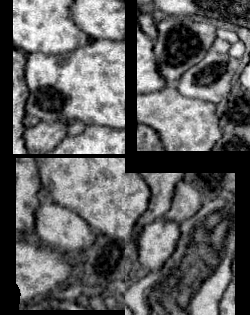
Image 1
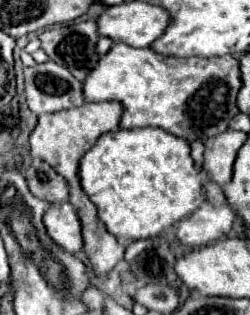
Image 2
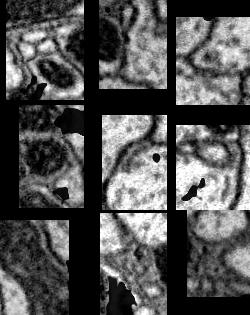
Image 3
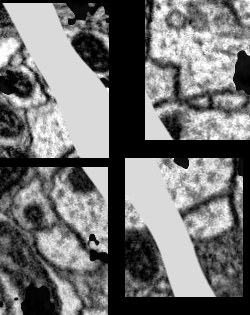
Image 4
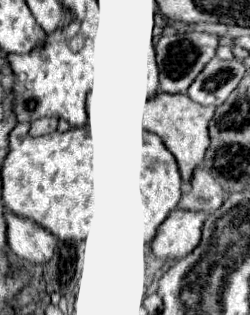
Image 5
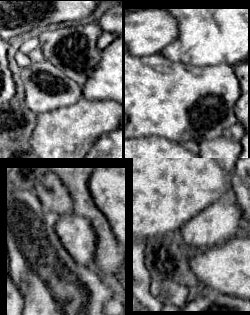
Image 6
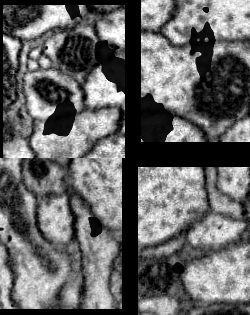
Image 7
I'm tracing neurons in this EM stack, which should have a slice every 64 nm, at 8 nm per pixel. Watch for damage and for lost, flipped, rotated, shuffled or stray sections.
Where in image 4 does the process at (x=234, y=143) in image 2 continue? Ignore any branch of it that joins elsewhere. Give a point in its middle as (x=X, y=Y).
(x=230, y=101)

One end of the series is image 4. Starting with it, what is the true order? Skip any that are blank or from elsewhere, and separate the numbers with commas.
4, 5, 3, 1, 6, 2, 7

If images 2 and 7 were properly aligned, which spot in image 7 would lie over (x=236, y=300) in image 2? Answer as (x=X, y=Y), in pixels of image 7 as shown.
(x=248, y=309)

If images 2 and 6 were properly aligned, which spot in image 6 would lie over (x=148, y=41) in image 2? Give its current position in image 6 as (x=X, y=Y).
(x=146, y=50)

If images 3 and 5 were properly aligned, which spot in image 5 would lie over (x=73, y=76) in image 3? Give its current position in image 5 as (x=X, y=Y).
(x=199, y=84)

